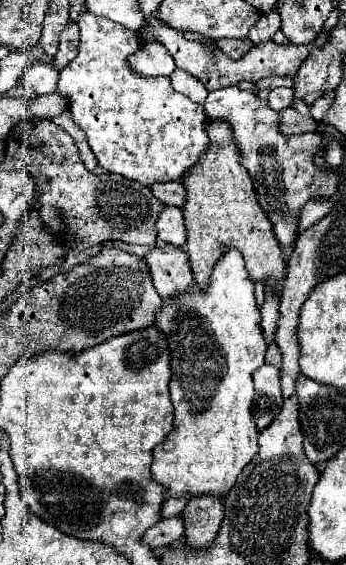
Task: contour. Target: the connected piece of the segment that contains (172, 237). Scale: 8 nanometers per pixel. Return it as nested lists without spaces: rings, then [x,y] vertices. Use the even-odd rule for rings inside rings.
[[[165,206],[157,220],[157,230],[159,230],[159,240],[173,244],[173,246],[185,246],[187,238],[187,228],[183,220],[183,210],[177,206]]]

